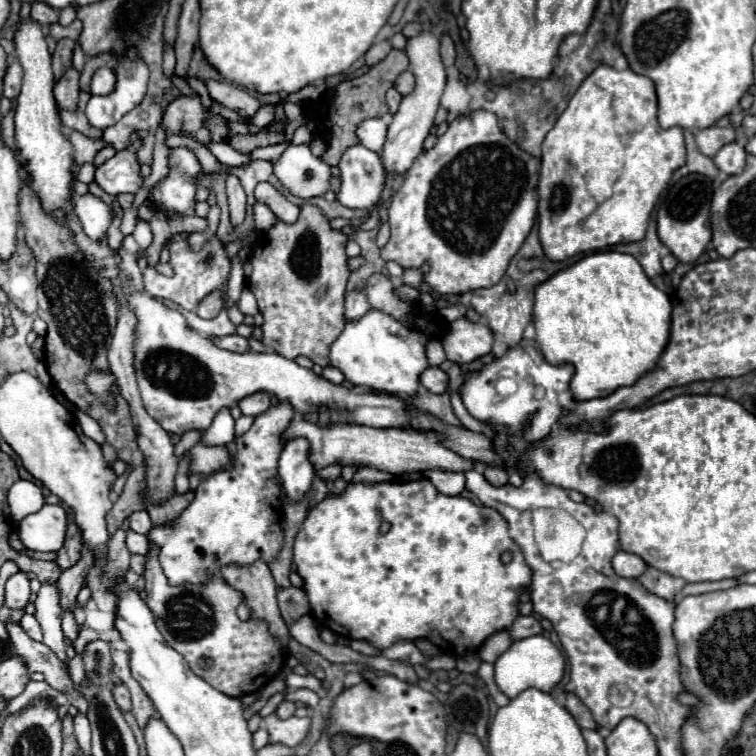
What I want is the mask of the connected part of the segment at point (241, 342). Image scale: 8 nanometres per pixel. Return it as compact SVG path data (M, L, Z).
M240 335L212 337L212 341L214 341L218 347L226 349L226 351L236 351L236 353L244 353L244 351L250 351L250 347L248 347L248 341L246 341L244 337L240 337Z

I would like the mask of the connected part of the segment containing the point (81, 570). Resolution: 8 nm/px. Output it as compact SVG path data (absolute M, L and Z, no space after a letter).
M82 549L82 557L76 565L72 565L70 569L62 571L62 575L58 577L58 587L60 587L60 597L62 597L62 609L74 609L74 601L78 591L84 587L84 579L90 571L90 567L94 565L94 557L96 553L92 549Z

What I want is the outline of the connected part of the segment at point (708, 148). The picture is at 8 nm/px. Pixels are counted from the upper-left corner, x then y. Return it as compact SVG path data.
M706 127L696 133L696 145L706 157L714 157L722 145L732 143L736 137L734 129L722 129L722 127Z

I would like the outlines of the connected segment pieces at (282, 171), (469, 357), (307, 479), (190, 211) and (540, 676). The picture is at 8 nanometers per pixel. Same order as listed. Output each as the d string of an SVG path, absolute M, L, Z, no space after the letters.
M290 145L274 165L280 183L302 199L324 195L330 185L330 167L312 155L310 145Z
M466 317L450 323L450 331L442 339L446 357L458 365L466 365L488 355L492 351L492 343L492 331L480 323L468 321Z
M292 439L284 445L278 461L278 481L286 501L300 501L314 481L314 467L310 465L310 445L306 439Z
M188 147L170 149L170 175L162 179L150 197L158 207L176 211L180 215L194 215L194 193L202 167L198 157Z
M532 635L520 641L512 641L512 645L496 659L494 669L496 669L496 675L494 675L496 685L510 699L514 699L520 691L530 689L530 687L550 693L552 687L558 685L564 675L564 657L560 649L548 637Z

